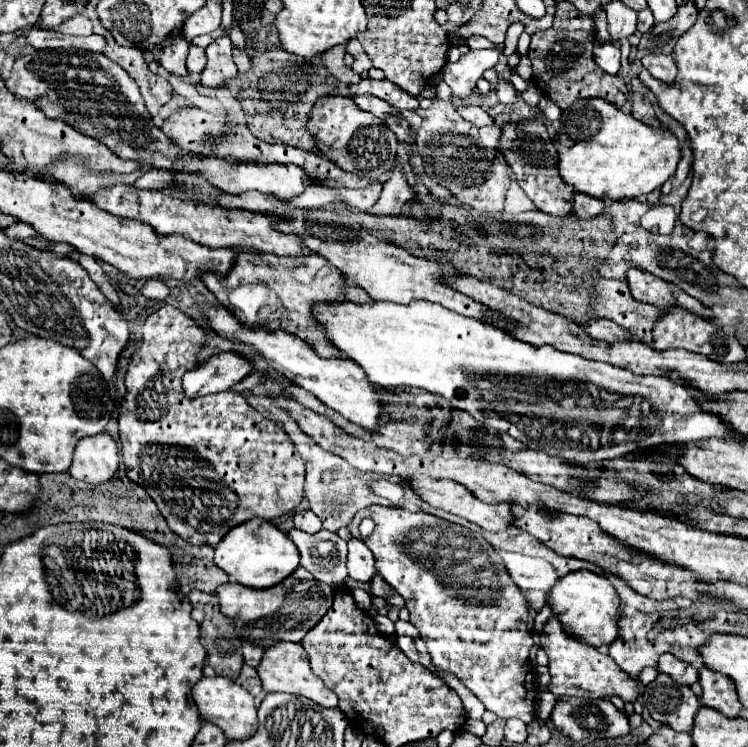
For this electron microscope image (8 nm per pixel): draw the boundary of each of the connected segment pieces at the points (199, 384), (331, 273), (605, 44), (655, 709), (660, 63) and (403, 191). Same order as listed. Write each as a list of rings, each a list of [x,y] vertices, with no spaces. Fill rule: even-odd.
[[[219,353],[205,363],[199,363],[195,371],[187,371],[183,377],[183,391],[193,399],[199,395],[211,395],[231,389],[253,371],[253,363],[239,353]]]
[[[243,251],[243,255],[239,255],[239,263],[235,263],[227,279],[219,279],[217,275],[203,275],[203,283],[227,307],[229,307],[229,293],[239,285],[265,285],[273,289],[281,301],[281,307],[269,313],[271,317],[269,323],[273,325],[273,329],[281,329],[281,331],[289,331],[291,335],[297,335],[299,339],[307,341],[313,349],[317,349],[317,353],[325,359],[331,359],[331,357],[349,359],[345,353],[341,353],[327,341],[325,329],[319,327],[319,323],[315,321],[315,305],[339,303],[341,299],[347,301],[343,275],[339,275],[339,271],[331,263],[327,263],[327,259],[323,259],[321,255],[277,257],[271,253]]]
[[[595,37],[595,47],[593,47],[593,55],[595,55],[595,63],[599,63],[599,67],[611,75],[617,75],[619,71],[619,61],[621,61],[621,51],[617,45],[613,45],[611,41],[599,39]]]
[[[659,673],[655,681],[643,687],[639,697],[655,721],[667,723],[675,731],[691,731],[699,709],[699,699],[691,687],[679,685],[671,675]]]
[[[649,53],[641,59],[641,63],[655,79],[659,79],[663,83],[673,83],[675,77],[677,77],[677,63],[671,55],[663,55],[663,53],[653,55],[653,53]]]
[[[397,169],[393,177],[383,185],[379,201],[367,211],[369,215],[399,215],[407,199],[411,199],[415,193],[411,185],[405,181],[401,171]]]

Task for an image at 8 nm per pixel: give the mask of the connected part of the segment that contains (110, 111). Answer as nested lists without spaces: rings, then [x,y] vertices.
[[[41,49],[33,51],[33,59],[25,67],[17,67],[5,79],[5,85],[19,97],[33,101],[47,117],[63,119],[73,129],[93,139],[99,139],[121,159],[137,161],[141,165],[151,165],[157,169],[171,167],[171,143],[167,143],[165,135],[159,127],[153,125],[151,115],[143,107],[143,99],[139,95],[139,87],[135,79],[127,75],[123,67],[109,61],[101,53],[91,53],[85,49]]]

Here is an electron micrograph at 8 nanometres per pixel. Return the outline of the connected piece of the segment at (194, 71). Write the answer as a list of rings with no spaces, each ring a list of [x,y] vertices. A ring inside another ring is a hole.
[[[189,47],[189,57],[187,57],[187,69],[193,77],[197,77],[203,67],[207,65],[207,59],[205,59],[205,49],[199,49],[199,47]]]

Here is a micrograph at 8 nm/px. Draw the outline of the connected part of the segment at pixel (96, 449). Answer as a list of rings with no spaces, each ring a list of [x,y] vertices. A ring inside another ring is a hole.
[[[99,433],[81,439],[75,447],[73,465],[69,473],[89,485],[109,481],[119,467],[119,449],[109,433]]]

